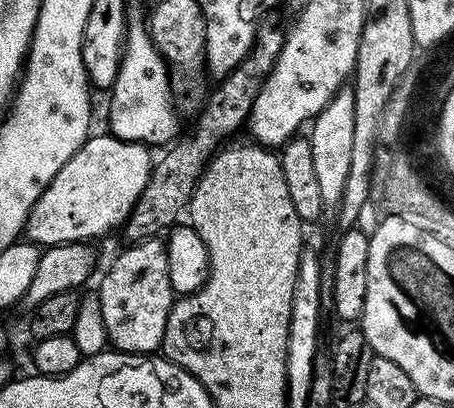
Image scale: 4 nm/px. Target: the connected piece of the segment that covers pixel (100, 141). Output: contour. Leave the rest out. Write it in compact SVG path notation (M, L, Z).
M96 133L89 137L82 149L78 149L78 153L74 153L74 157L70 157L70 161L62 165L62 169L50 181L42 197L38 197L26 222L26 235L31 242L41 248L57 247L63 243L93 241L92 239L114 230L115 227L116 230L123 228L128 214L132 212L132 207L146 189L148 179L152 175L154 155L145 144L127 143L114 134L103 134Z

